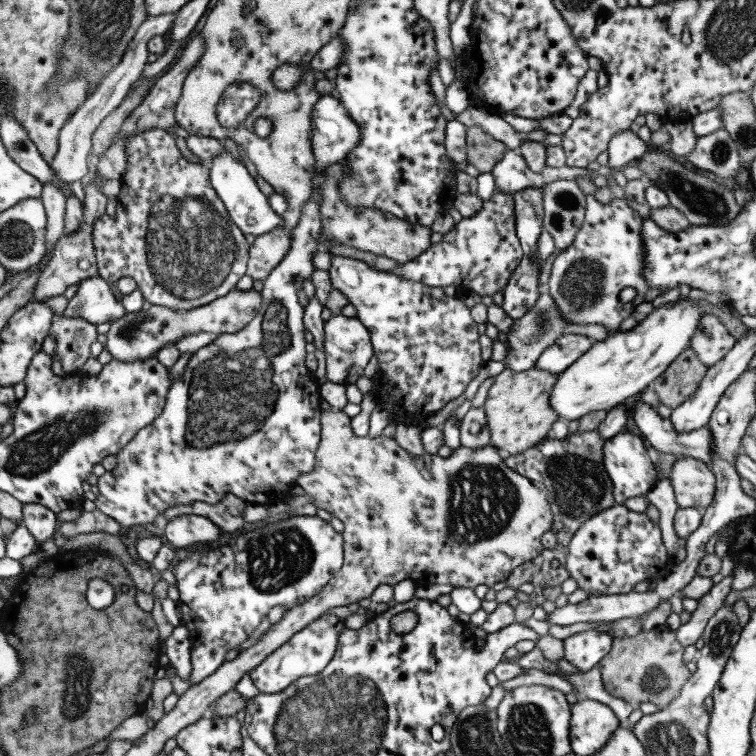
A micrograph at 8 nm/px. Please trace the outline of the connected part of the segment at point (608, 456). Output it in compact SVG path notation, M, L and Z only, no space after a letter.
M627 430L605 441L603 463L614 487L616 504L622 505L624 501L632 497L646 496L654 488L654 485L660 480L660 476L654 468L653 461L646 440Z

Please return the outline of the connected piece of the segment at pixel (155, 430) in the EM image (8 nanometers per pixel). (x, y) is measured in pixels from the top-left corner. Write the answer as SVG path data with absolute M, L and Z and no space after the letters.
M322 94L318 98L318 102L314 104L312 110L312 151L314 151L314 159L316 159L316 176L312 178L312 196L306 200L304 208L302 208L302 216L300 222L293 228L291 247L289 252L282 257L282 261L272 270L272 273L264 280L264 290L261 294L263 297L263 307L260 308L258 316L254 318L245 328L234 332L228 336L226 333L216 338L214 341L207 344L205 348L200 348L193 352L192 357L188 360L182 375L178 376L176 381L171 384L167 393L166 403L163 411L158 415L152 424L144 426L140 429L134 438L130 440L122 451L116 454L117 464L111 471L106 471L102 476L98 477L98 495L95 499L96 509L102 511L104 514L114 518L122 526L134 526L134 524L150 524L154 522L154 518L158 514L163 514L165 509L172 508L178 505L184 505L196 501L206 502L208 504L216 504L230 493L238 496L242 500L248 501L250 504L258 504L268 506L276 504L276 502L286 502L289 495L295 492L296 478L300 474L308 474L312 472L315 464L316 450L320 442L321 424L321 394L320 384L316 379L316 375L308 370L304 363L306 356L306 341L304 319L304 307L298 302L298 291L303 288L306 281L311 280L312 274L315 272L315 265L313 258L315 253L320 249L318 246L318 234L320 234L322 220L320 220L320 203L322 203L322 181L324 181L324 171L326 167L330 167L332 163L342 160L346 154L350 152L350 148L356 148L360 140L360 125L356 121L352 121L348 109L342 106L340 99L332 97L332 95Z

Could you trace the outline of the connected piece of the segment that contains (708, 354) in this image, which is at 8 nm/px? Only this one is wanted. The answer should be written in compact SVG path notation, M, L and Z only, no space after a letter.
M708 311L700 318L689 347L696 352L698 360L707 367L714 366L728 354L735 339L720 322L720 319Z

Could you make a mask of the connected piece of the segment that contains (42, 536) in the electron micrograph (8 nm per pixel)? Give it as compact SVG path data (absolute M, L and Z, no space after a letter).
M22 503L22 523L40 545L48 539L54 538L56 526L56 513L42 504Z

